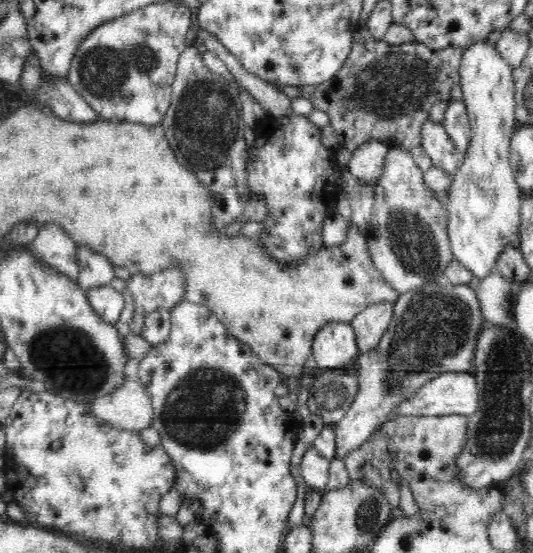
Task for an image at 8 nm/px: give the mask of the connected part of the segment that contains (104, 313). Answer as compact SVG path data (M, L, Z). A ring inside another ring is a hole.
M111 284L99 288L88 288L87 298L94 312L106 323L114 324L120 319L125 299Z

